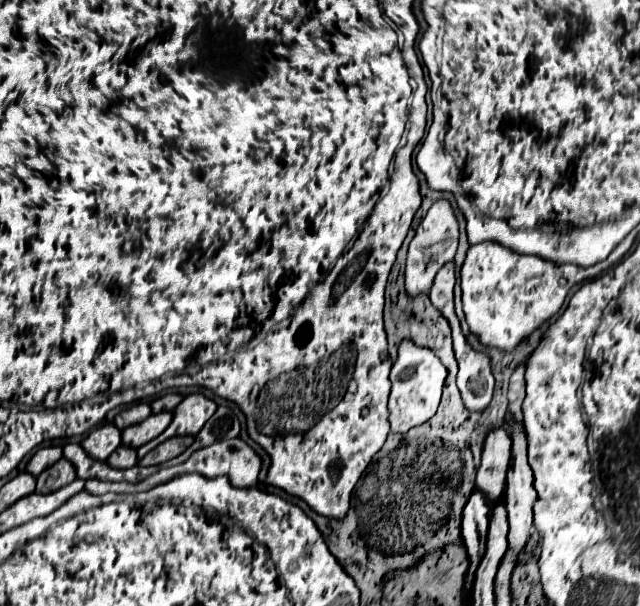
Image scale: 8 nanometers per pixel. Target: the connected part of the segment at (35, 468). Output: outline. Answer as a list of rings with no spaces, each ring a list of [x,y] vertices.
[[[50,445],[50,447],[42,447],[36,451],[36,455],[30,459],[30,463],[26,465],[26,471],[30,471],[30,475],[38,477],[44,469],[48,469],[50,465],[54,465],[56,461],[60,461],[62,457],[62,447],[60,445]]]

